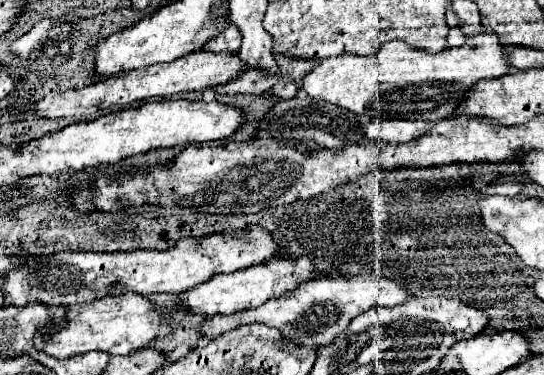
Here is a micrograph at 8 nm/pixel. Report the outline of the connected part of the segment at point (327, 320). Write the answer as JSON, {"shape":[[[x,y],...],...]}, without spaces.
{"shape":[[[327,277],[327,279],[313,279],[307,283],[301,283],[291,293],[275,297],[259,305],[257,309],[245,309],[233,315],[213,315],[207,317],[199,325],[199,335],[207,339],[217,339],[219,335],[247,323],[263,323],[267,327],[275,327],[281,331],[283,341],[299,345],[299,347],[321,347],[331,343],[337,335],[345,331],[345,327],[363,311],[375,307],[375,305],[399,305],[407,299],[407,291],[397,285],[391,279],[343,279],[343,277]]]}

